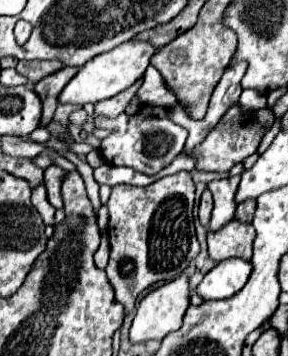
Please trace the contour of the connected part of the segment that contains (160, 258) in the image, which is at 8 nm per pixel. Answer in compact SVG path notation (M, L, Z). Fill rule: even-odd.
M189 172L165 176L145 188L129 184L113 186L107 204L111 254L105 272L115 290L117 302L121 302L125 308L125 314L133 310L137 296L145 288L159 280L169 282L177 278L199 254L199 242L191 216L193 198L195 186Z

